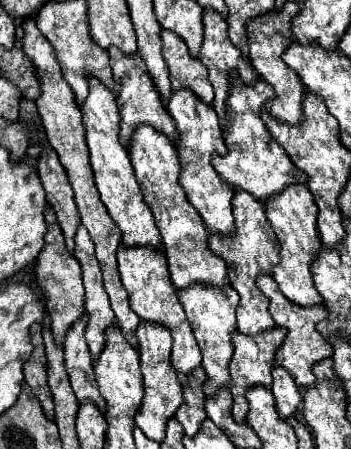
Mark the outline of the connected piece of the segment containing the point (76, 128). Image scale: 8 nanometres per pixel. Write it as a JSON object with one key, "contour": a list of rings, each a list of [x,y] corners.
{"contour":[[[26,19],[22,23],[22,29],[24,29],[22,51],[34,63],[36,79],[40,81],[40,89],[42,89],[40,97],[36,99],[36,107],[38,107],[38,113],[40,113],[42,123],[46,127],[48,141],[56,149],[56,153],[60,157],[60,163],[64,165],[64,169],[68,173],[70,185],[74,189],[74,199],[76,199],[76,205],[78,205],[78,211],[80,211],[80,219],[82,219],[84,227],[88,229],[88,233],[90,233],[90,237],[92,237],[92,241],[96,245],[96,259],[98,259],[102,275],[104,275],[104,289],[106,289],[106,293],[110,297],[110,305],[112,305],[112,311],[116,315],[118,327],[120,327],[122,335],[128,339],[128,343],[138,347],[136,345],[138,341],[136,341],[134,333],[136,333],[140,317],[128,305],[128,293],[126,293],[126,289],[120,283],[118,265],[116,265],[116,249],[120,245],[120,229],[116,227],[116,223],[108,215],[104,203],[100,201],[100,193],[96,189],[92,167],[90,167],[90,159],[88,159],[88,147],[86,147],[86,139],[84,139],[84,125],[82,125],[82,117],[80,117],[80,109],[78,109],[74,91],[64,81],[60,65],[58,65],[58,61],[54,57],[54,49],[48,43],[48,39],[38,31],[36,21],[34,19]]]}

